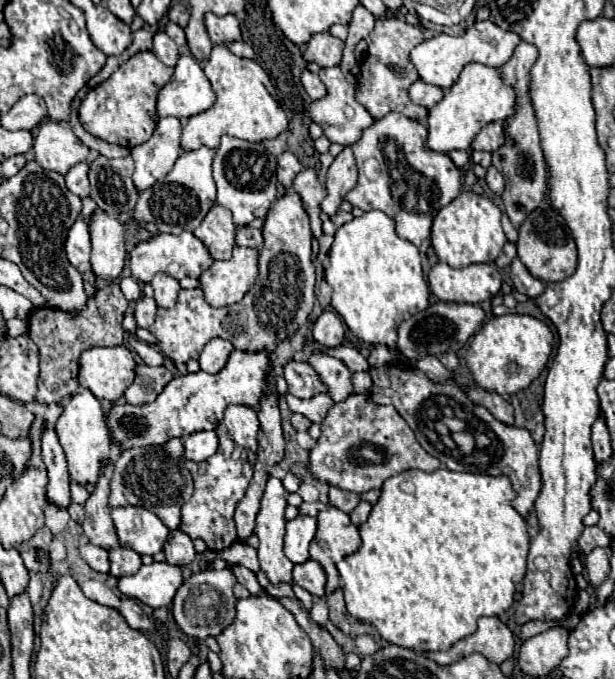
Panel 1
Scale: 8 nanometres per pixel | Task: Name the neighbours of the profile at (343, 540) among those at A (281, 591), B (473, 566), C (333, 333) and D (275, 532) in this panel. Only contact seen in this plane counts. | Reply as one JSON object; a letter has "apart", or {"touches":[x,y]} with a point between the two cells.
{"A":"apart","B":{"touches":[348,555]},"C":"apart","D":"apart"}

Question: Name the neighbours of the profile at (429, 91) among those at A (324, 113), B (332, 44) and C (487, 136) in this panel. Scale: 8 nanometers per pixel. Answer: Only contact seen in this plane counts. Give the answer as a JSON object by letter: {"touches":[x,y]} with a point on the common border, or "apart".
{"A":"apart","B":"apart","C":"apart"}

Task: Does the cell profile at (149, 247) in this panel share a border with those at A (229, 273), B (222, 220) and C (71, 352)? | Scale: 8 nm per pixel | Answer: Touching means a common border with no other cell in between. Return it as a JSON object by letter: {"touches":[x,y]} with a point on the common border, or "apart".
{"A":{"touches":[206,270]},"B":{"touches":[204,245]},"C":"apart"}

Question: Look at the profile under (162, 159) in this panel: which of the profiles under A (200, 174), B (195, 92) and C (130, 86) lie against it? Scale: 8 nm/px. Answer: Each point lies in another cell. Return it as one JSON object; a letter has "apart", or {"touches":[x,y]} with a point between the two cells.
{"A":{"touches":[164,176]},"B":{"touches":[171,116]},"C":{"touches":[148,138]}}

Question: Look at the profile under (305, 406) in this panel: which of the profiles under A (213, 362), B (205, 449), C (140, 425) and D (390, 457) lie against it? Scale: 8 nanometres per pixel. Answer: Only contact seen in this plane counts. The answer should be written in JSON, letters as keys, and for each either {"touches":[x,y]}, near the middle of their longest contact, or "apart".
{"A":"apart","B":"apart","C":"apart","D":{"touches":[327,413]}}

